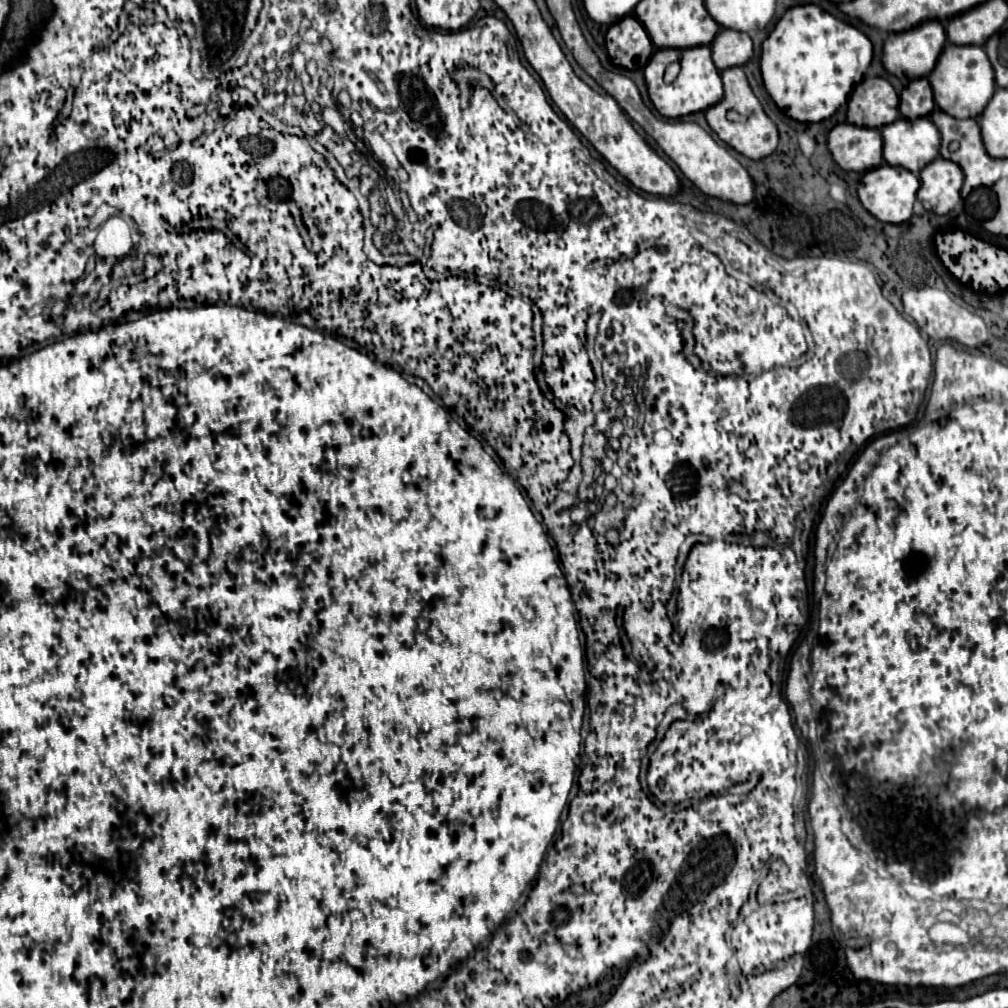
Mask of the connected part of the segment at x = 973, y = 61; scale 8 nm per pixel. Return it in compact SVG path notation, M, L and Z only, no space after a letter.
M948 43L944 47L944 53L940 55L940 61L936 63L936 69L928 77L936 105L956 117L956 119L968 119L968 117L978 117L984 111L984 105L990 101L996 81L994 81L994 69L988 61L988 55L982 47L978 45L952 45Z

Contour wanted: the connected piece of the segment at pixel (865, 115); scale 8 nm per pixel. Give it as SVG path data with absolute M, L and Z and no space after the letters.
M864 79L848 101L848 123L880 129L898 117L898 95L894 87L882 79Z

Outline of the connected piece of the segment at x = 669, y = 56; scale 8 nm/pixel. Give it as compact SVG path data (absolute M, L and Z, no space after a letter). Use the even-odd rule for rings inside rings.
M706 45L696 47L696 49L658 49L658 51L654 51L644 75L646 75L650 99L652 99L654 107L658 109L658 113L664 117L684 117L684 115L690 115L696 111L706 111L708 107L716 105L724 97L720 69L716 69L716 65L712 61L712 51ZM672 61L678 61L682 65L682 71L674 83L666 85L664 69Z

